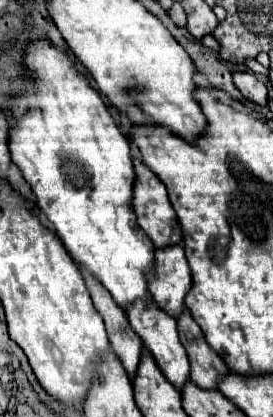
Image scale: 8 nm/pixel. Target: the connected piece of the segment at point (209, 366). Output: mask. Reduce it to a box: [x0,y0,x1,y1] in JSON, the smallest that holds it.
[178,309,226,389]

